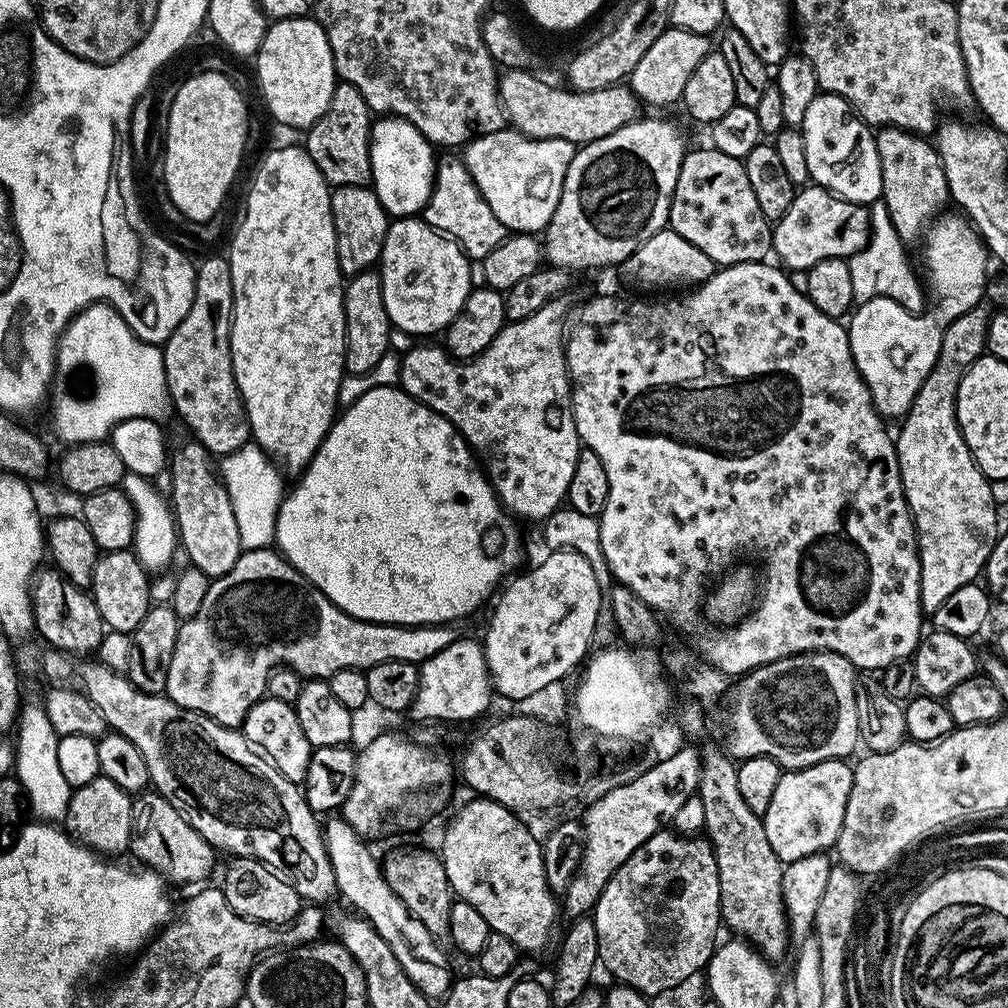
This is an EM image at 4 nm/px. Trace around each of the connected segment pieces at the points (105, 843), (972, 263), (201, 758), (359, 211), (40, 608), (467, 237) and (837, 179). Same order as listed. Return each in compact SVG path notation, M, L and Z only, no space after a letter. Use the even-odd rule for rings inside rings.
M98 775L94 782L86 782L86 786L73 791L68 803L67 827L74 833L75 839L92 851L109 858L119 857L119 852L129 851L132 842L133 803L133 797L122 790L118 782L110 782L110 778Z
M944 214L939 217L929 227L926 235L923 237L922 245L924 244L924 260L928 263L928 284L926 280L926 288L936 299L936 316L941 322L949 320L957 320L962 314L969 312L974 307L972 300L976 296L976 292L983 293L986 285L989 283L990 276L987 276L984 271L988 268L988 260L990 261L990 253L984 246L984 241L980 238L980 233L972 227L971 223L963 215L955 214L956 216L948 216Z
M84 664L77 670L76 676L80 679L79 687L84 695L87 696L89 702L97 708L98 714L105 720L107 727L114 732L121 732L127 740L134 742L134 746L138 746L138 754L142 754L142 758L146 758L146 770L151 787L159 792L162 798L166 798L166 802L176 805L183 812L184 817L190 822L190 826L194 826L194 830L198 830L198 834L202 834L202 838L206 838L206 842L221 853L232 852L233 857L237 856L253 856L256 860L273 868L275 872L290 882L290 886L294 886L294 890L298 890L301 901L304 902L324 902L320 900L328 900L331 896L337 895L336 879L334 878L334 870L330 866L330 858L328 851L324 845L324 834L322 831L321 821L318 819L317 813L312 811L307 802L304 800L304 793L301 785L290 782L286 777L273 766L272 761L267 756L261 754L253 745L249 744L243 731L227 728L218 722L214 722L208 716L198 714L194 710L186 710L182 706L178 706L167 695L146 694L142 690L138 690L128 681L127 675L115 672L112 668L107 668L104 664Z
M342 186L332 192L332 217L336 235L338 266L345 277L375 269L380 263L386 230L390 223L387 210L378 202L378 194L370 186Z
M44 566L37 571L32 585L32 613L36 619L35 631L45 640L49 649L67 652L73 658L84 658L104 640L106 625L98 606L85 589L74 586L55 567Z
M452 154L445 156L448 157L445 160L443 157L436 165L436 179L422 218L430 227L456 241L464 249L465 256L482 262L490 250L502 246L510 233L502 226L502 222L498 222L498 218L494 218L494 210L486 206L486 198L482 198L478 186L474 186L474 178L470 178L470 170L466 170L463 159L456 157L455 160Z
M820 92L806 110L802 125L811 183L855 204L871 206L882 197L882 166L873 129L838 94Z

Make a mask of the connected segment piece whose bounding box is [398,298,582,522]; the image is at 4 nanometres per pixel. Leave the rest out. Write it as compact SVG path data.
M567 299L551 300L546 302L546 306L542 306L542 310L538 310L534 314L530 314L530 318L522 318L521 320L513 320L505 323L504 329L497 334L494 342L490 342L490 346L486 346L486 350L482 350L482 354L472 357L470 360L459 361L448 355L448 349L439 343L428 344L432 342L420 342L417 348L412 348L400 360L400 380L399 387L404 389L406 394L410 394L418 402L422 402L430 410L434 410L438 414L442 414L442 418L446 418L451 424L462 434L464 441L468 443L469 448L478 457L479 463L482 465L485 476L491 482L492 488L496 491L497 498L501 504L513 517L521 516L524 520L539 520L544 522L549 515L561 507L565 503L568 487L570 486L570 478L574 475L574 462L578 462L578 454L582 447L580 436L576 433L576 423L574 422L574 414L572 413L572 381L568 378L568 363L564 357L564 345L566 343L566 321L570 316L570 308L568 312Z

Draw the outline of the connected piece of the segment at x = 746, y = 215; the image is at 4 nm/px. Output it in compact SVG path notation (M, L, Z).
M713 146L685 151L670 202L667 227L682 234L686 242L694 242L694 246L698 246L698 250L702 250L702 254L718 266L755 264L772 252L773 225L762 214L762 206L758 206L758 197L750 186L750 178L746 178L743 159L720 153Z

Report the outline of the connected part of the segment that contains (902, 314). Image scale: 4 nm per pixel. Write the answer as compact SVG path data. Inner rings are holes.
M872 297L861 303L847 321L852 357L870 390L876 411L885 418L907 416L922 382L926 382L926 374L934 370L944 333L942 324L926 315L911 313L893 298Z

